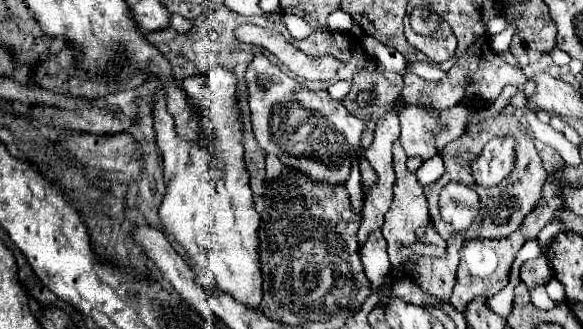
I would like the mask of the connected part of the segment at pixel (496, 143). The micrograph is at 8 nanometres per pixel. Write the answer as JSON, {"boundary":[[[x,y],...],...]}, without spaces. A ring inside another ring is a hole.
{"boundary":[[[511,136],[493,138],[485,144],[481,156],[473,164],[473,176],[479,186],[497,186],[509,176],[515,160],[515,140]]]}

